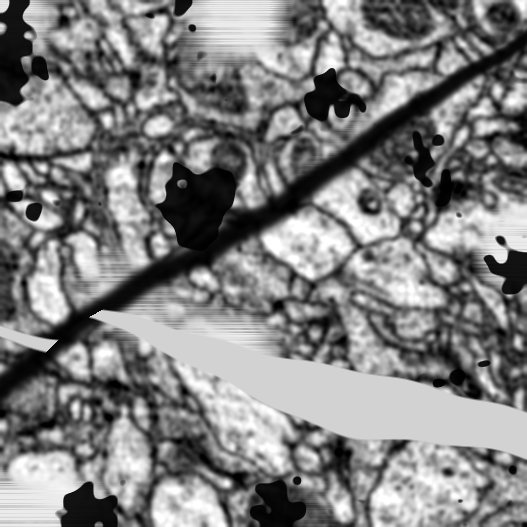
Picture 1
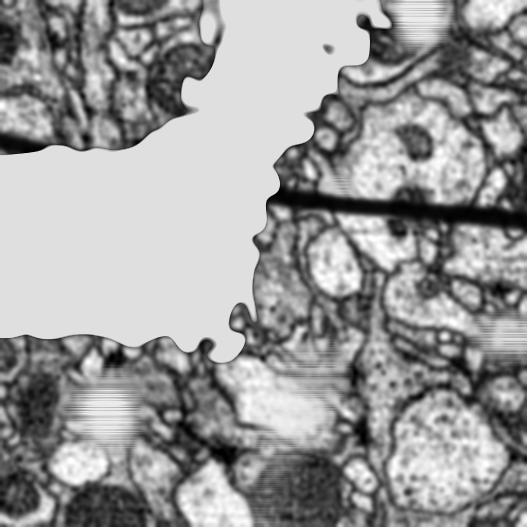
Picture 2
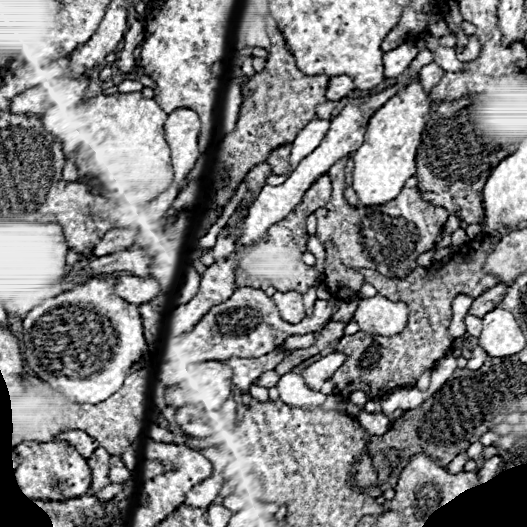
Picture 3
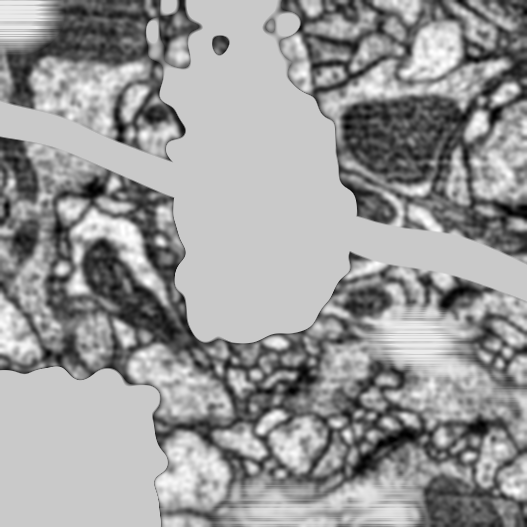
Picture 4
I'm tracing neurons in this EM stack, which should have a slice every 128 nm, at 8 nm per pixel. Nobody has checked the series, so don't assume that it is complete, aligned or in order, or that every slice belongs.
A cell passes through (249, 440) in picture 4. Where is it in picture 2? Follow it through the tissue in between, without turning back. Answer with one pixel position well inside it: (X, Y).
(172, 351)

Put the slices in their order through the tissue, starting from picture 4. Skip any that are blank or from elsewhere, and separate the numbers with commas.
4, 1, 2, 3

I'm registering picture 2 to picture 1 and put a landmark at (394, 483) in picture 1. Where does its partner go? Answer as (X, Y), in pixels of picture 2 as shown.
(409, 451)

